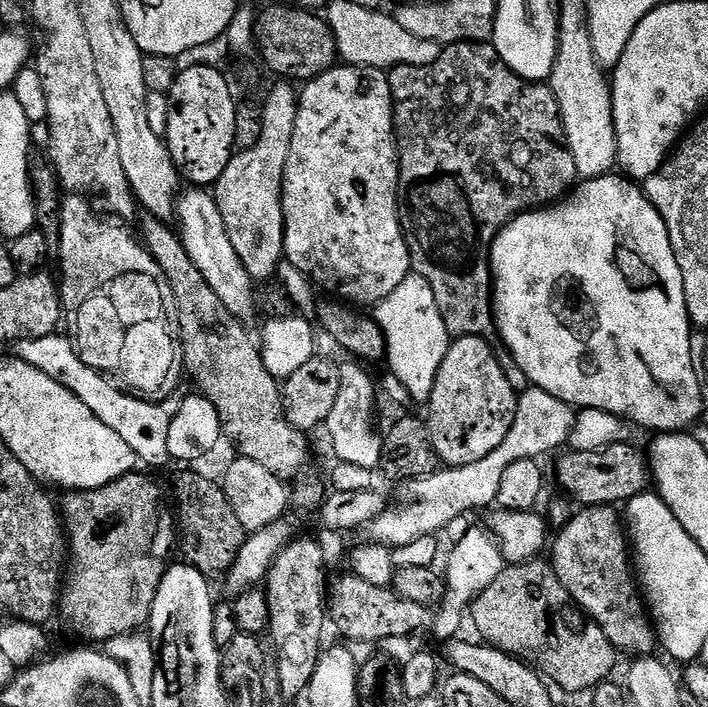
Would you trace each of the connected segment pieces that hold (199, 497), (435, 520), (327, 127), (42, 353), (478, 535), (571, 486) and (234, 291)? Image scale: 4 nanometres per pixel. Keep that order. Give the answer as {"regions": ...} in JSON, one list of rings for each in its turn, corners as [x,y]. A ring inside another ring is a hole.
{"regions":[[[[180,472],[172,480],[170,496],[176,499],[174,516],[180,519],[178,544],[181,549],[184,547],[183,559],[204,576],[223,577],[234,566],[246,539],[242,522],[238,522],[238,514],[234,514],[223,487],[200,472]]],[[[529,387],[528,391],[519,393],[514,426],[510,426],[510,434],[502,438],[502,446],[498,446],[498,450],[486,454],[482,462],[470,462],[470,466],[457,468],[445,467],[433,476],[415,481],[411,485],[413,500],[408,500],[397,508],[385,508],[381,516],[366,526],[367,539],[386,544],[393,550],[406,548],[410,542],[423,536],[435,537],[436,532],[442,531],[447,524],[454,523],[459,516],[464,516],[475,508],[491,509],[496,504],[498,485],[502,482],[506,466],[510,466],[510,462],[540,460],[555,448],[563,449],[571,441],[575,424],[576,412],[572,405],[554,398],[554,394],[546,394],[546,390]]],[[[337,66],[329,70],[326,74],[307,81],[299,89],[296,125],[290,138],[290,158],[286,158],[286,170],[284,171],[284,255],[287,263],[293,264],[298,270],[302,270],[302,274],[306,274],[317,289],[323,290],[325,288],[328,291],[325,293],[331,294],[333,297],[339,298],[341,301],[347,302],[352,306],[368,306],[364,304],[375,306],[382,303],[386,298],[390,298],[390,294],[394,294],[394,290],[398,290],[398,286],[402,286],[402,282],[406,282],[406,278],[413,271],[412,255],[410,254],[408,243],[404,237],[404,231],[400,225],[400,154],[396,146],[396,124],[392,120],[392,91],[390,90],[390,82],[388,81],[388,72],[385,69]]],[[[53,334],[46,338],[33,340],[18,340],[14,345],[14,355],[17,360],[26,362],[44,374],[50,374],[56,382],[66,386],[72,394],[82,398],[114,434],[119,434],[125,440],[126,446],[134,450],[137,461],[141,465],[149,464],[152,468],[164,468],[170,464],[168,455],[168,439],[170,438],[170,422],[174,414],[178,414],[181,397],[169,396],[167,400],[153,402],[145,400],[135,394],[129,394],[125,389],[117,386],[109,377],[95,372],[86,362],[82,362],[76,353],[76,346],[67,335]]],[[[485,527],[472,528],[465,532],[464,536],[457,542],[451,550],[444,569],[445,591],[443,602],[438,606],[435,622],[432,627],[433,634],[441,642],[455,639],[463,622],[466,622],[467,610],[471,607],[478,594],[486,590],[494,582],[495,578],[501,574],[506,567],[506,561],[501,553],[500,544],[495,536]]],[[[615,444],[606,446],[602,452],[565,451],[556,464],[556,480],[561,490],[573,496],[580,506],[620,506],[641,496],[650,484],[650,465],[645,453],[634,445]]],[[[188,190],[177,199],[176,216],[178,235],[186,246],[186,254],[190,254],[190,262],[202,270],[202,278],[210,282],[210,290],[222,298],[222,306],[230,310],[242,322],[249,322],[258,316],[258,292],[254,287],[252,275],[242,266],[242,258],[238,258],[238,250],[234,250],[234,242],[230,242],[230,234],[226,234],[226,222],[222,222],[222,214],[216,205],[215,195],[208,190]]]]}

